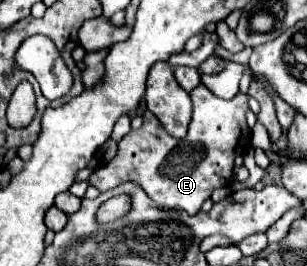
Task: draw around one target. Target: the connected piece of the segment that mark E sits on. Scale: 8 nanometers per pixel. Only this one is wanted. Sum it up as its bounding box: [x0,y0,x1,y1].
[89,84,249,214]

